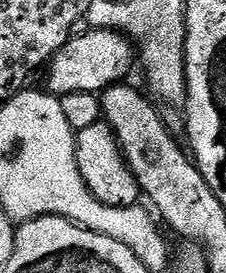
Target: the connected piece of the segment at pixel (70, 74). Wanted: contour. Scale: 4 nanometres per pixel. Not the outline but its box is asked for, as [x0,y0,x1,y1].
[47,28,135,98]

